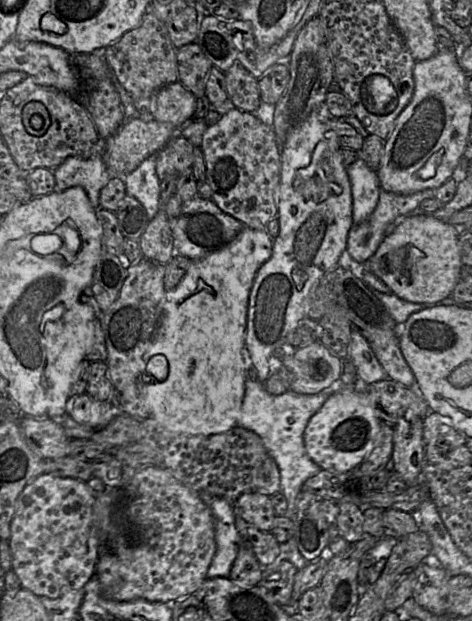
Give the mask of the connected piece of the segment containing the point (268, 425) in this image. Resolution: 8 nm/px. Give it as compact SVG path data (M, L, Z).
M247 349L243 357L248 364L248 382L241 406L238 426L256 433L262 440L268 453L275 460L280 473L280 492L287 501L285 517L294 522L296 499L302 491L304 482L317 475L322 470L308 455L304 444L304 431L310 418L322 407L325 401L343 388L343 382L338 379L328 388L316 394L298 394L287 390L280 395L272 395L265 389L265 383L258 378L257 370L251 364Z

